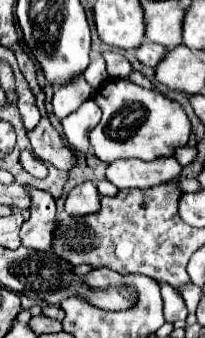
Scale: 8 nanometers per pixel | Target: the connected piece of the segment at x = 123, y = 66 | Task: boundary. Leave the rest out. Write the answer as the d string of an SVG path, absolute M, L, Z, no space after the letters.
M115 50L103 52L103 58L107 62L107 72L109 72L111 78L125 78L133 70L129 60L121 52L115 52Z

